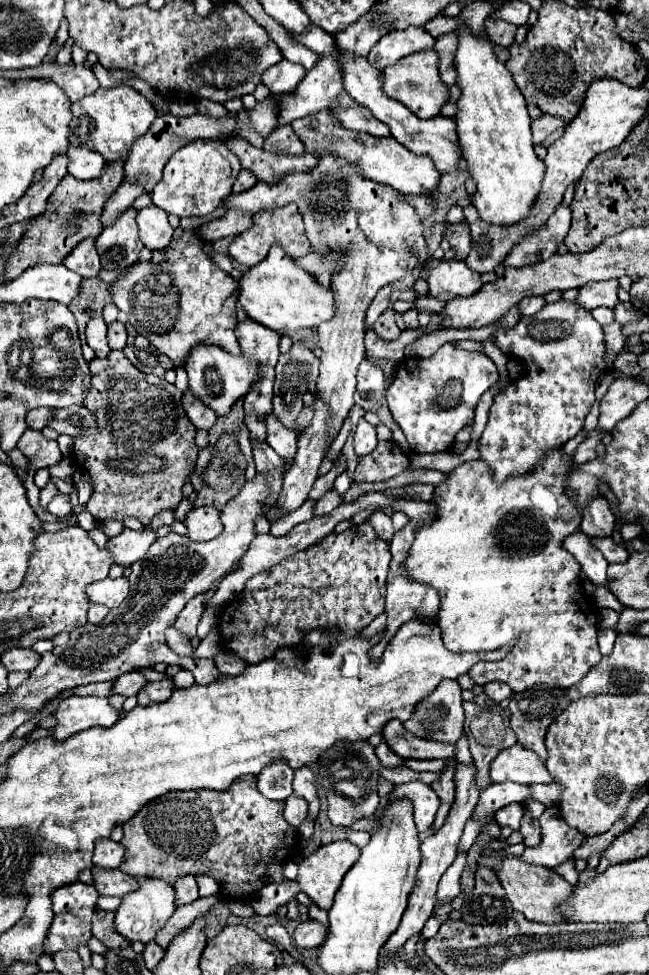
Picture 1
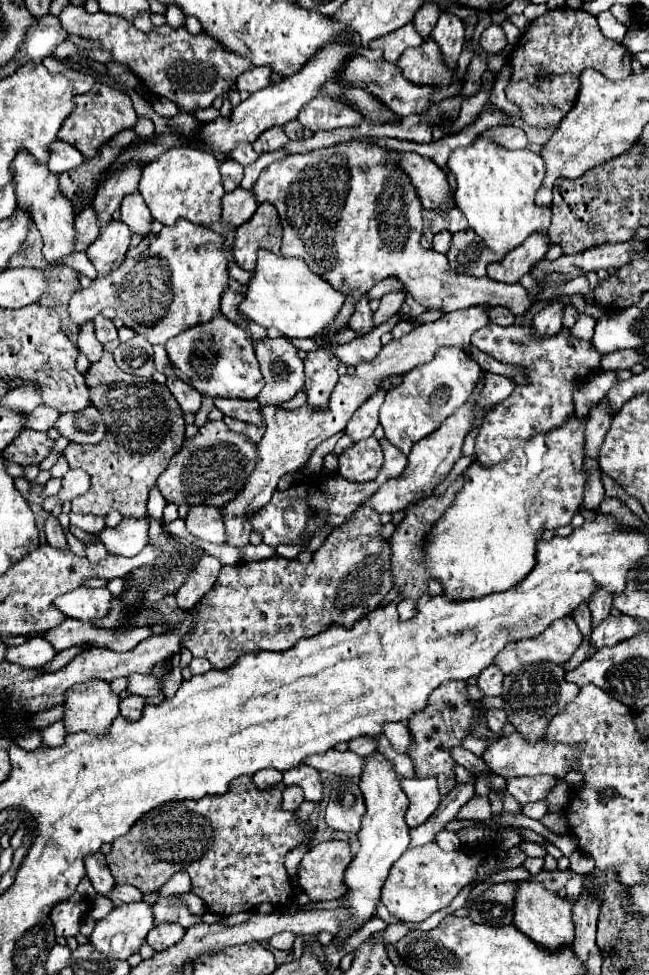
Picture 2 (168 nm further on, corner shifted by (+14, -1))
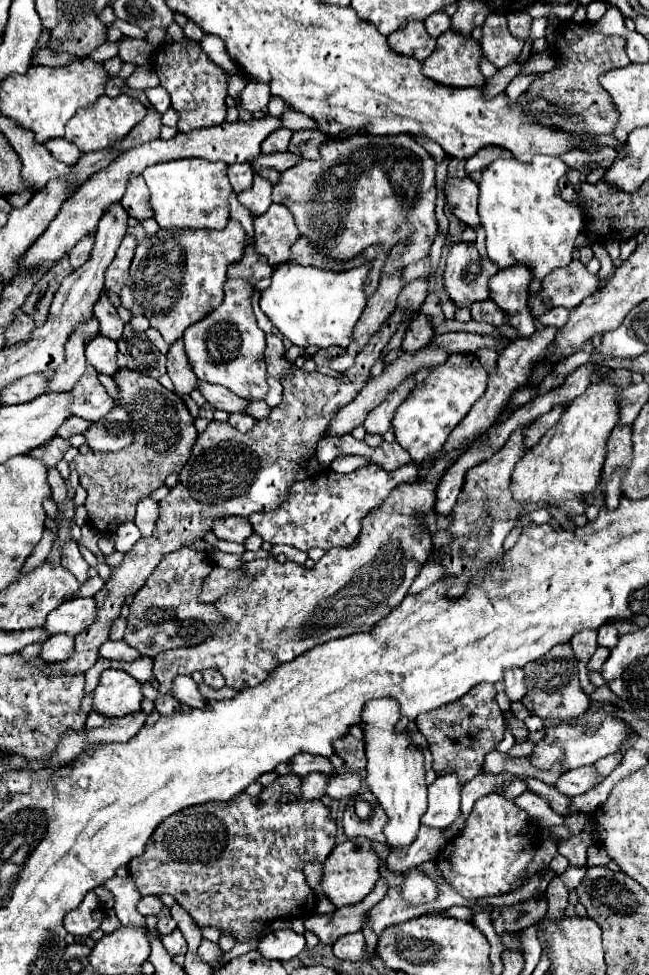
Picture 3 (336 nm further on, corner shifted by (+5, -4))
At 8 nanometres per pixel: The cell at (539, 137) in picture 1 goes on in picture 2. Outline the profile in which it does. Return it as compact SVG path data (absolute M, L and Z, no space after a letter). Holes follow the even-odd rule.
M496 126L496 128L490 128L484 132L484 136L496 140L498 144L502 144L504 148L526 148L528 146L528 138L526 138L526 132L518 126Z

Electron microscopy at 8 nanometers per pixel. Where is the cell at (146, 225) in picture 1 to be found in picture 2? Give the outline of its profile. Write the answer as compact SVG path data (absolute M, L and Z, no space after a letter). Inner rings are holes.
M134 192L134 194L128 194L124 200L122 200L122 222L128 224L128 228L134 232L134 234L140 234L140 236L146 236L152 228L152 214L146 206L146 202L142 200L140 192Z

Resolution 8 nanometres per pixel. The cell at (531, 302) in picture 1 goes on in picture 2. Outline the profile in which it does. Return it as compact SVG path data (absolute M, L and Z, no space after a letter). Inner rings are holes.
M502 306L490 308L490 322L500 324L500 326L510 326L510 324L514 324L514 320L516 320L516 316L508 308L502 308Z

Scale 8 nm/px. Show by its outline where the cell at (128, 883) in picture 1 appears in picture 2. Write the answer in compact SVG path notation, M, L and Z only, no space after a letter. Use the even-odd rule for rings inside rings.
M116 884L108 896L116 906L120 904L126 904L126 902L136 902L136 900L142 900L142 892L134 886L120 886Z

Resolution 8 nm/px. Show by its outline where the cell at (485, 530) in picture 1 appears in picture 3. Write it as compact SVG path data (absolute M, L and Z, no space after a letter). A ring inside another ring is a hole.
M601 381L597 385L589 385L579 399L565 407L563 419L559 419L559 423L555 423L555 427L551 427L551 431L547 431L547 435L543 435L543 439L515 465L511 491L517 501L547 501L571 515L585 513L581 495L595 489L607 453L607 435L619 421L617 393L619 387L609 381Z

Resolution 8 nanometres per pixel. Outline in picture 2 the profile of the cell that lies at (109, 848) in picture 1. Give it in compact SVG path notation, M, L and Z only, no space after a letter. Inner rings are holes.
M96 852L94 856L86 856L86 876L90 878L96 892L100 892L104 896L110 894L110 890L114 886L114 878L110 874L106 856L102 852Z

